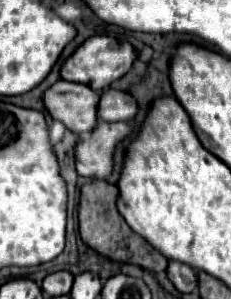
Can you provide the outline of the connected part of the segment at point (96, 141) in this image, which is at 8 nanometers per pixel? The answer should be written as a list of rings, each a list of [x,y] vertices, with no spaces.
[[[102,121],[90,139],[84,139],[76,147],[76,171],[88,179],[108,179],[114,169],[114,151],[120,141],[132,133],[128,123]]]

